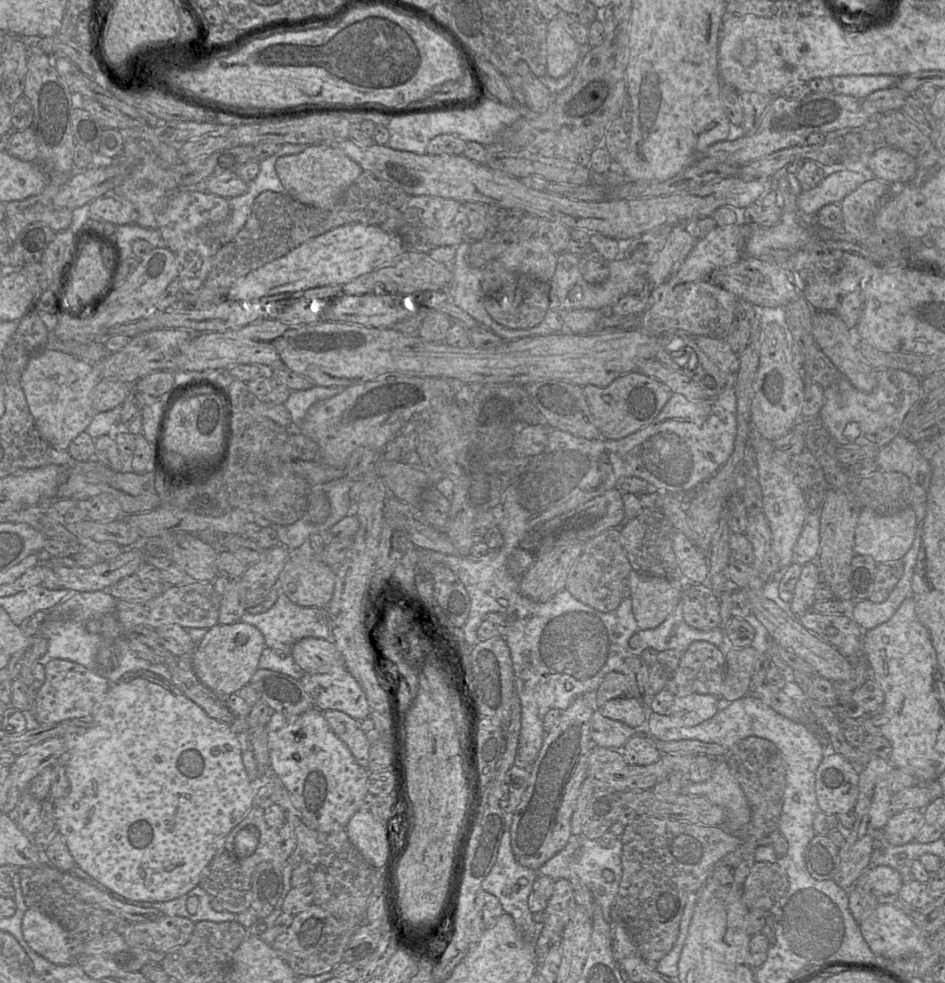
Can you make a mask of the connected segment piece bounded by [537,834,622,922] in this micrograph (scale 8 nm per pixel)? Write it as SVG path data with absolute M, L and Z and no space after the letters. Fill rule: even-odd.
M572 835L566 846L556 855L544 863L537 871L538 875L546 875L553 880L560 878L569 881L580 881L590 891L602 909L604 919L608 922L612 920L612 909L615 896L618 892L619 883L622 878L622 842L620 838L612 840L608 847L602 846L599 840L591 840L581 835ZM608 869L613 872L614 880L607 882L602 877L602 872Z

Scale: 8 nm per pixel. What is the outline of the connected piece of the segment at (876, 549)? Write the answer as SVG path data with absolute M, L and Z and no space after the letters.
M910 506L891 515L880 515L872 509L863 508L855 528L854 552L872 557L877 564L901 561L912 546L915 533L916 514Z

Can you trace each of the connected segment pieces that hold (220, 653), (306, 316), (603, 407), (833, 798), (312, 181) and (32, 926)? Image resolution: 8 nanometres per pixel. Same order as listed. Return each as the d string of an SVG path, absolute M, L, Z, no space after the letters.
M242 621L216 624L207 630L191 655L192 669L198 679L212 692L225 697L237 693L249 684L259 668L259 659L265 648L265 639L254 626Z
M291 298L262 302L263 318L289 324L312 324L323 320L323 314L332 299Z
M638 370L617 377L606 387L586 385L582 388L601 437L611 440L624 438L652 422L673 393L662 382Z
M828 751L815 775L821 812L839 815L853 811L859 795L859 773L842 755Z
M325 142L310 144L297 154L279 157L275 170L287 194L303 204L319 209L332 208L363 171L356 161Z
M28 908L22 919L22 934L30 948L55 965L73 963L65 929L35 908Z

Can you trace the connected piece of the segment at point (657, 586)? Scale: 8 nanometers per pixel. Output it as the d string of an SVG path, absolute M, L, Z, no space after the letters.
M634 570L627 578L633 614L642 630L658 627L680 602L683 588L680 580L643 575Z

